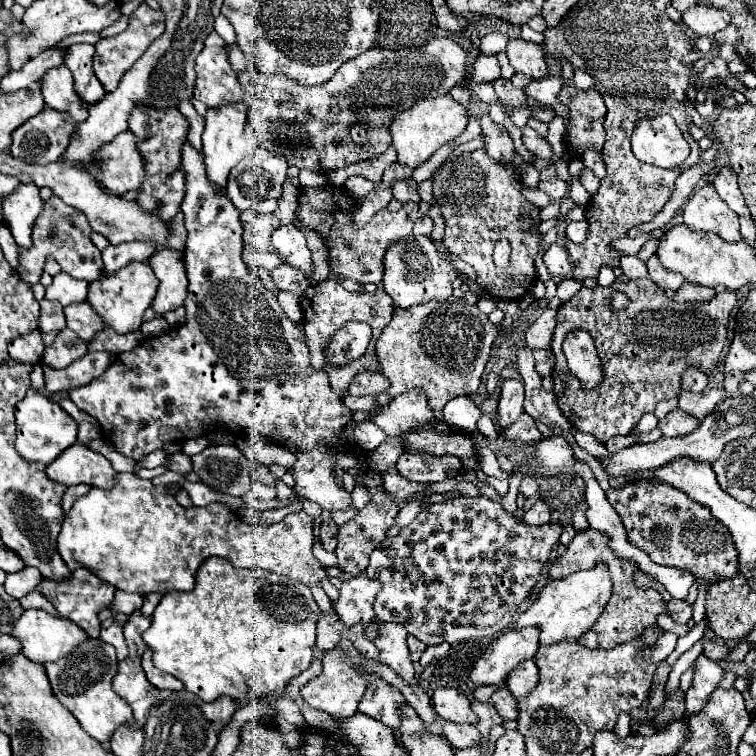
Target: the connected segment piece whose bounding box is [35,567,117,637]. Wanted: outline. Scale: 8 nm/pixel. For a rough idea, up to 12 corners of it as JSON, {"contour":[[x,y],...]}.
{"contour":[[91,571],[63,583],[41,579],[35,591],[61,617],[99,637],[99,611],[117,589]]}

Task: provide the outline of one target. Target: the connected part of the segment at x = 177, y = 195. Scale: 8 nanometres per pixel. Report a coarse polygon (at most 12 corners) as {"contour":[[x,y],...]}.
{"contour":[[135,107],[139,207],[171,221],[185,195],[179,109]]}

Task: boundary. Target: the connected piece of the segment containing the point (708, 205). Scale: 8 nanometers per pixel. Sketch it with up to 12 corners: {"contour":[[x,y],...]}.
{"contour":[[713,185],[699,187],[683,207],[695,231],[741,241],[739,215]]}

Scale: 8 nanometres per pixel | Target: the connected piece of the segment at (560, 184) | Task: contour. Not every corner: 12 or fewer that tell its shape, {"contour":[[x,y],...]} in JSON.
{"contour":[[559,177],[541,181],[539,189],[551,199],[567,195],[567,183]]}

